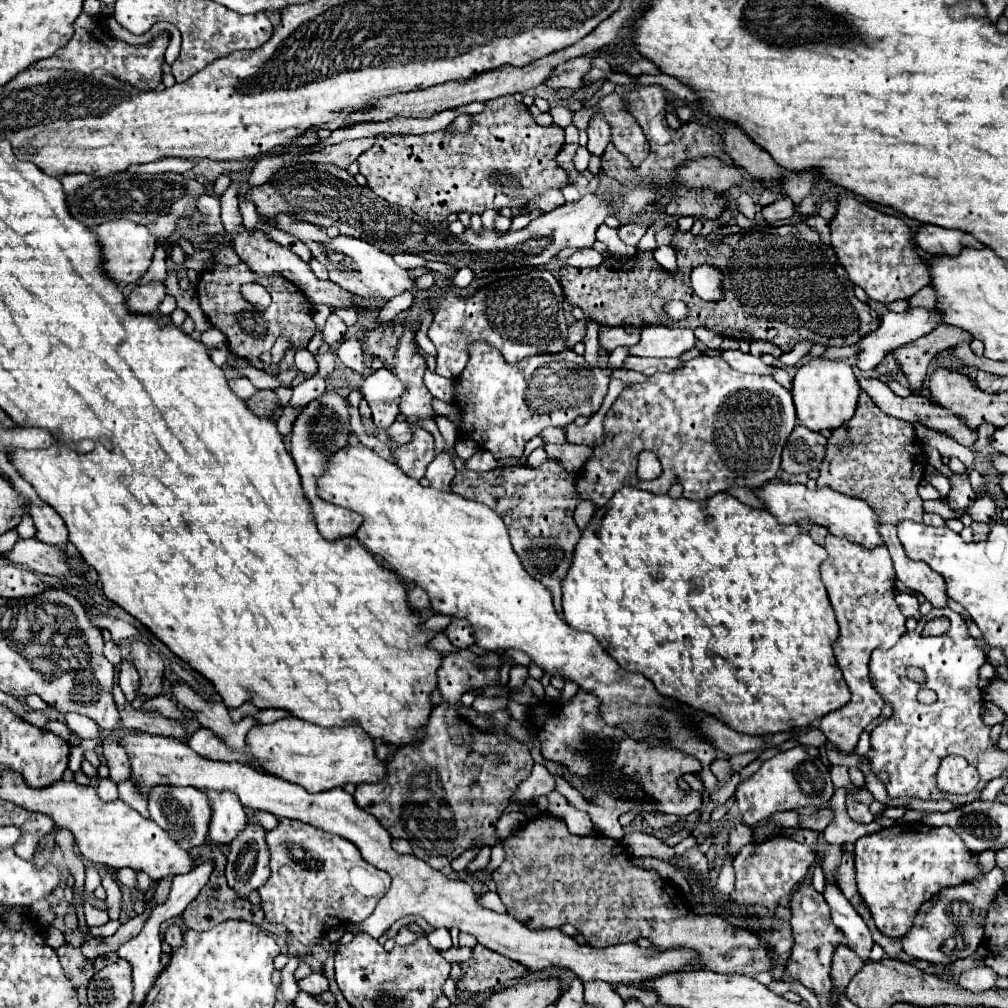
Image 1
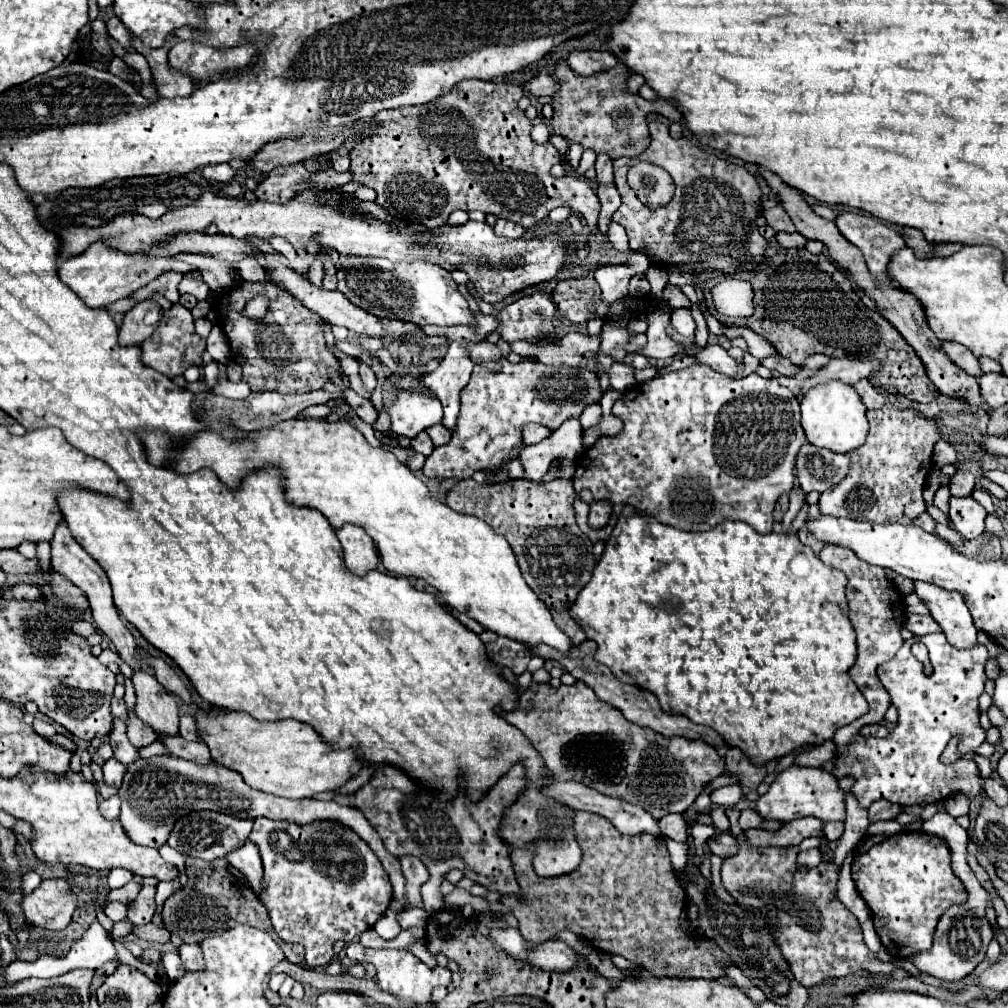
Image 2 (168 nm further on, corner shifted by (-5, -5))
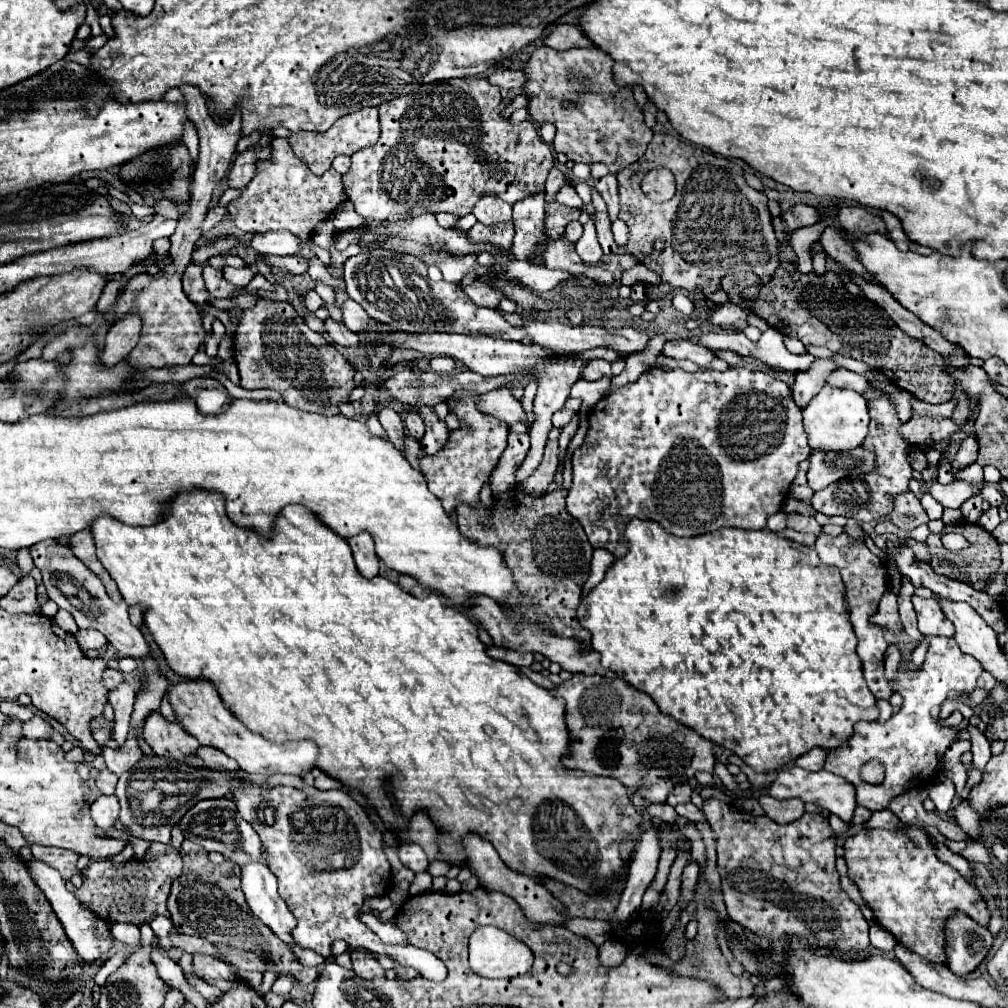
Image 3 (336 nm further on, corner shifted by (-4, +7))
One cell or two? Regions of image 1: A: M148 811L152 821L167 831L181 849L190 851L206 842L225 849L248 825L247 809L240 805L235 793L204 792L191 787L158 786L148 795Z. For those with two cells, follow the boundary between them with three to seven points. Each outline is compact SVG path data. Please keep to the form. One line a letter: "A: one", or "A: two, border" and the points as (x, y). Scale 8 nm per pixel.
A: two, border (206, 792), (205, 794), (211, 809), (208, 828), (209, 840)

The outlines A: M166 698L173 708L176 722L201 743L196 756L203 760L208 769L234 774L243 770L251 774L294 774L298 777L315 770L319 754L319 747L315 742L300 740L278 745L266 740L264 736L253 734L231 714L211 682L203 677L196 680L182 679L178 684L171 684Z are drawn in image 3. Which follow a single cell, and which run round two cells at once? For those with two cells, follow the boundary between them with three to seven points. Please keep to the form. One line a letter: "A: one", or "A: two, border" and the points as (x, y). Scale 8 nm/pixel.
A: two, border (201, 747), (203, 745), (216, 747), (234, 759), (240, 769)

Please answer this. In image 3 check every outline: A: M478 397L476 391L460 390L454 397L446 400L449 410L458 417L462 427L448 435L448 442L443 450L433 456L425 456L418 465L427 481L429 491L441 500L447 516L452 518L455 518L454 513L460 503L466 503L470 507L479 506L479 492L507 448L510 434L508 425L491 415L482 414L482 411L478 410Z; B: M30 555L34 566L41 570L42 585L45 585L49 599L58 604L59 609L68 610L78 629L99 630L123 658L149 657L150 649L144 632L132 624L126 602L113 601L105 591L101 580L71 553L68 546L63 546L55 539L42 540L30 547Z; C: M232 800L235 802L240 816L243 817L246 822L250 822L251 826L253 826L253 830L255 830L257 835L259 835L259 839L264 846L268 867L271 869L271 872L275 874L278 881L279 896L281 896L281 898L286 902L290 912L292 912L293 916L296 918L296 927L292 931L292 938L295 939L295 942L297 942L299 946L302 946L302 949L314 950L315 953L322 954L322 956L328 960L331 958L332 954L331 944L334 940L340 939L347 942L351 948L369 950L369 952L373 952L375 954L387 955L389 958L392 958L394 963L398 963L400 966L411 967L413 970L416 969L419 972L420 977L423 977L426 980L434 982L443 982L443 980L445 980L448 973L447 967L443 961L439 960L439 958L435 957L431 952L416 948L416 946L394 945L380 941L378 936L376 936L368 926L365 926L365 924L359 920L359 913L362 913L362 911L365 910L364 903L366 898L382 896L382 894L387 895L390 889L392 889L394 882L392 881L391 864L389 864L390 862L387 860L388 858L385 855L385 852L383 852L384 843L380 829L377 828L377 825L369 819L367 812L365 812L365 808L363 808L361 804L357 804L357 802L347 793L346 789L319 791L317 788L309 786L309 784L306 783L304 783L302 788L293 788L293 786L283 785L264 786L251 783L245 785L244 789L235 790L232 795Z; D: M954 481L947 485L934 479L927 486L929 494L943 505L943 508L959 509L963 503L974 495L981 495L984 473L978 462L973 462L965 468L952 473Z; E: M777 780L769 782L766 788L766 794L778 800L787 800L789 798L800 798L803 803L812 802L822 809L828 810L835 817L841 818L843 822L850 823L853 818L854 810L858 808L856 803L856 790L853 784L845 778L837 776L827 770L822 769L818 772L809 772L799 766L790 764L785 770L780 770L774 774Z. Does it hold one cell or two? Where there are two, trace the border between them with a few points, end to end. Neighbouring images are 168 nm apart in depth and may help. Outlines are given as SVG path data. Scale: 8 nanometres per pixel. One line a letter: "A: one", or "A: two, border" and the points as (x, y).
A: one
B: one
C: one
D: two, border (954, 481), (956, 479), (966, 481), (973, 488), (973, 493)
E: one

